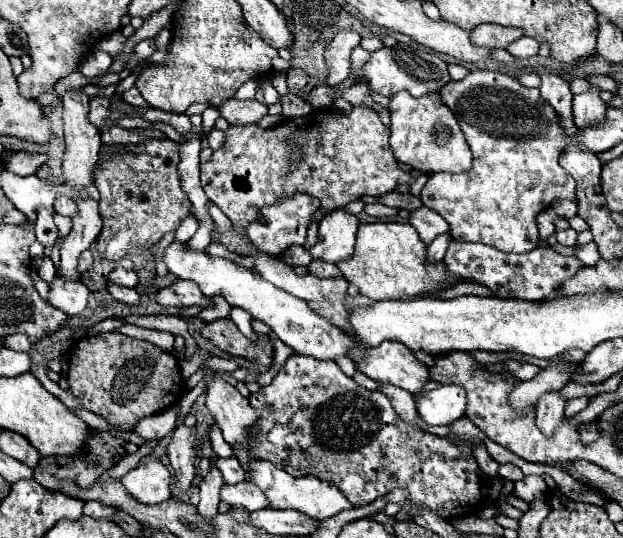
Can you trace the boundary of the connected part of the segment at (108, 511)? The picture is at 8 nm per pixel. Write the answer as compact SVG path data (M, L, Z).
M86 501L86 505L84 505L84 515L90 515L90 517L94 517L94 519L100 519L100 517L112 519L112 513L114 513L112 507L100 505L100 503L96 503L96 501Z

